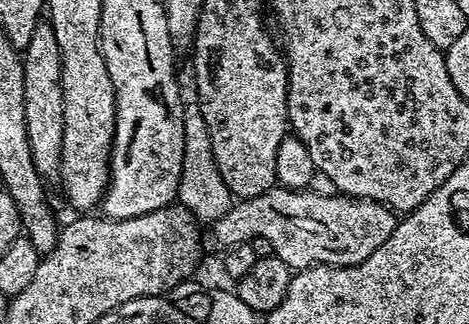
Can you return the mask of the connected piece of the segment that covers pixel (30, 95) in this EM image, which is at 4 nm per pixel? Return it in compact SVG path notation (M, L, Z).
M39 21L28 48L22 54L24 64L24 124L28 128L28 148L32 148L32 164L44 180L57 179L62 173L64 144L64 88L62 87L62 57L56 32L49 21Z

